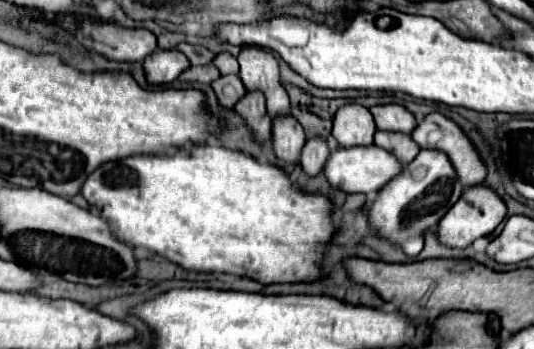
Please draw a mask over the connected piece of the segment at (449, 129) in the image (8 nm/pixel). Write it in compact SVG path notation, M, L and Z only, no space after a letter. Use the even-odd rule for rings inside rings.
M438 112L428 114L428 116L414 128L414 132L412 132L410 136L412 136L412 140L414 140L422 150L442 150L442 152L450 158L450 162L452 162L452 166L454 166L458 178L460 178L462 188L472 188L472 186L478 186L478 184L484 182L484 178L486 178L486 168L484 168L482 160L478 158L474 146L472 146L470 140L464 136L464 132L462 132L452 120L448 120L446 116L442 116L442 114L438 114Z

